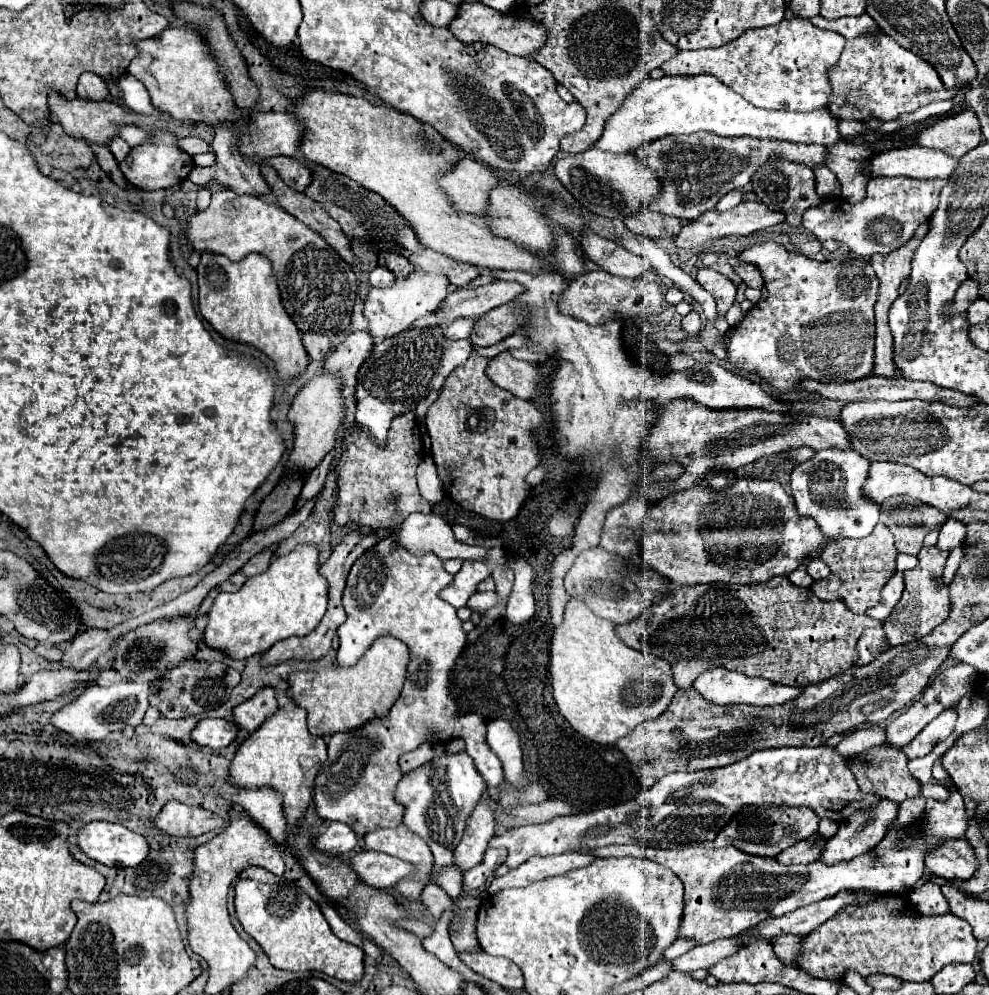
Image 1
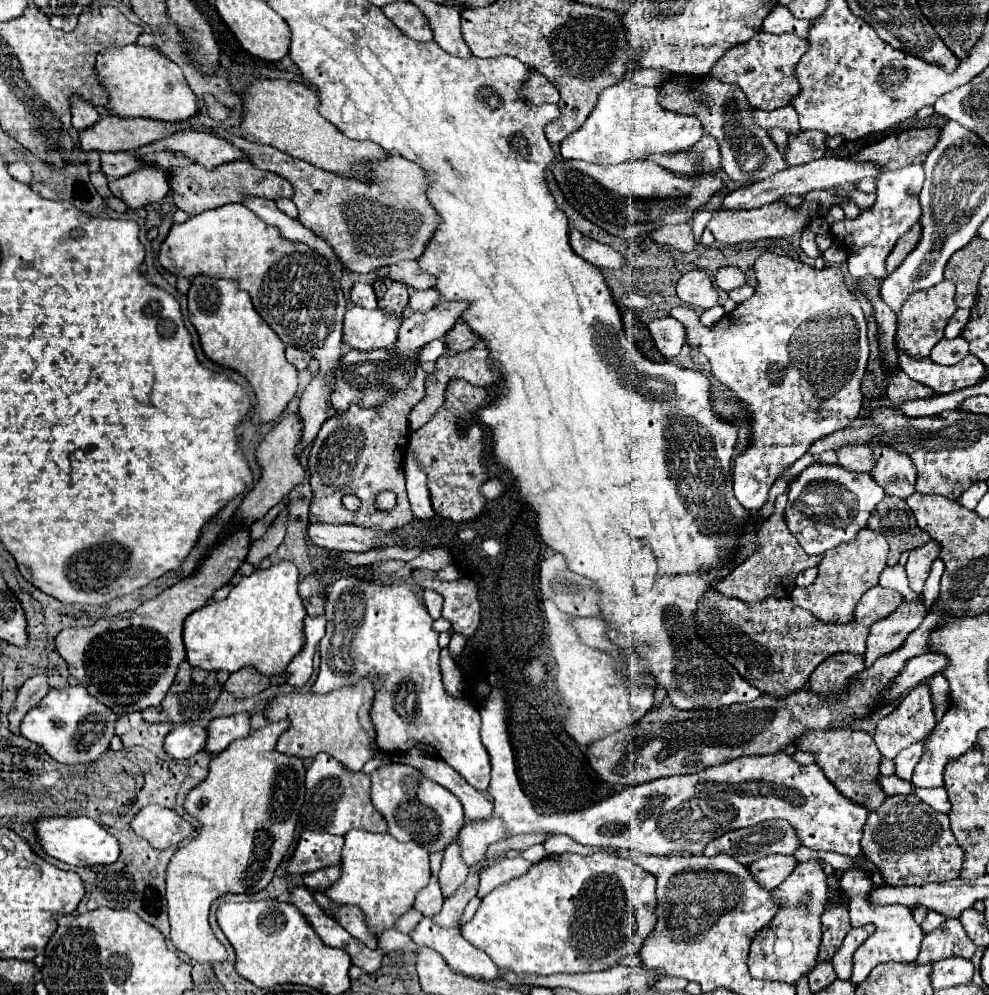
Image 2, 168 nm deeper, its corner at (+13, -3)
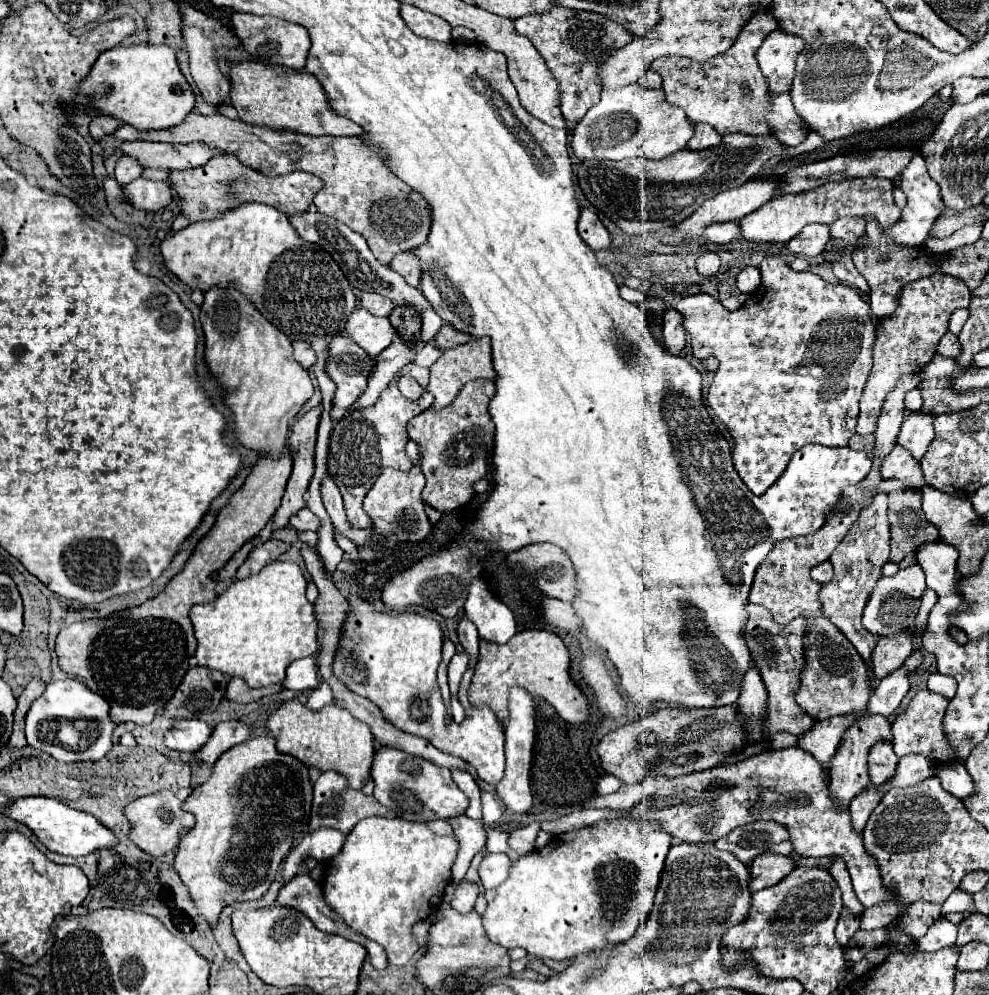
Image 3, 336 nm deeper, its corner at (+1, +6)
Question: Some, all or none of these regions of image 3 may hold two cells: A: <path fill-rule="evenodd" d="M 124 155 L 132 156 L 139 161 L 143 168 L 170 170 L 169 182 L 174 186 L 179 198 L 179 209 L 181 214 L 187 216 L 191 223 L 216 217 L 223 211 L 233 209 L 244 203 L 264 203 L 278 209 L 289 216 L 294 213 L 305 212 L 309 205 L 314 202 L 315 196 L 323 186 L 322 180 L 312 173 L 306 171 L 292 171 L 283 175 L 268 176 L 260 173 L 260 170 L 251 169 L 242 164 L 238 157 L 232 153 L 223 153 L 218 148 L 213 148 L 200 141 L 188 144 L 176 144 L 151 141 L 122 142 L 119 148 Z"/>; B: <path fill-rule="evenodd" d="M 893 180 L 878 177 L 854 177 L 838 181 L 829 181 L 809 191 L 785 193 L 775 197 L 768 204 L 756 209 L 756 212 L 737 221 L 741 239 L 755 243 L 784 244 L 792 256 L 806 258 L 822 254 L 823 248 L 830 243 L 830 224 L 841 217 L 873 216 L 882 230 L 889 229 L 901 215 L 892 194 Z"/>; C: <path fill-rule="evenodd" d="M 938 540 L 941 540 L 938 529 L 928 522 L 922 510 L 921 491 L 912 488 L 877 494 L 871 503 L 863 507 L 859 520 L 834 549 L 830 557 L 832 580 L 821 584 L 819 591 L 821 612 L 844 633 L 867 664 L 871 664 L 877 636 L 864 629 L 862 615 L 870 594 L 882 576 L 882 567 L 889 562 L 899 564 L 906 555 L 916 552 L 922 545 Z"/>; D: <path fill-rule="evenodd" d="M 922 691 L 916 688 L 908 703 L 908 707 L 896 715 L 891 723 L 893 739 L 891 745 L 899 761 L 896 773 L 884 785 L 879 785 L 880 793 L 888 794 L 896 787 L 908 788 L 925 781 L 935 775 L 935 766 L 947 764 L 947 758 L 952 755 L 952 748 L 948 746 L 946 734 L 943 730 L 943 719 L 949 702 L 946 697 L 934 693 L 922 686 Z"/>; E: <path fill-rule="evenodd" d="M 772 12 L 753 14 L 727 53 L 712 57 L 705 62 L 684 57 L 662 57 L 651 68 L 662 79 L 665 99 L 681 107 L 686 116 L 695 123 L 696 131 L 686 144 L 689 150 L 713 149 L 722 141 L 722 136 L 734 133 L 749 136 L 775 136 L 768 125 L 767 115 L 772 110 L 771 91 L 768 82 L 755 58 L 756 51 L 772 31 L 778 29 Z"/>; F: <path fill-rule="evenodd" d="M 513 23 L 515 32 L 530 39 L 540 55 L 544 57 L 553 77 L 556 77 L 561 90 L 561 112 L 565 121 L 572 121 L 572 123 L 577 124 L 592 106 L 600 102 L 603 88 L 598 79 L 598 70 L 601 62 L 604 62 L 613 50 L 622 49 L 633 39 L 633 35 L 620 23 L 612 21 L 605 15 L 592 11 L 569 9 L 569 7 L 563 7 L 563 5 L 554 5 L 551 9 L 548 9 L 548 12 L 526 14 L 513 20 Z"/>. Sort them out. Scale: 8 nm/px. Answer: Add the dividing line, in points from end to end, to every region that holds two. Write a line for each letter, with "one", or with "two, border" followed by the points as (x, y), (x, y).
A: two, border (220, 151), (202, 166), (170, 170)
B: two, border (829, 224), (809, 223), (796, 236), (784, 244)
C: two, border (887, 494), (886, 515), (890, 533), (889, 561)
D: two, border (898, 757), (909, 752), (919, 752), (935, 765)
E: two, border (695, 123), (709, 124), (721, 136)
F: one

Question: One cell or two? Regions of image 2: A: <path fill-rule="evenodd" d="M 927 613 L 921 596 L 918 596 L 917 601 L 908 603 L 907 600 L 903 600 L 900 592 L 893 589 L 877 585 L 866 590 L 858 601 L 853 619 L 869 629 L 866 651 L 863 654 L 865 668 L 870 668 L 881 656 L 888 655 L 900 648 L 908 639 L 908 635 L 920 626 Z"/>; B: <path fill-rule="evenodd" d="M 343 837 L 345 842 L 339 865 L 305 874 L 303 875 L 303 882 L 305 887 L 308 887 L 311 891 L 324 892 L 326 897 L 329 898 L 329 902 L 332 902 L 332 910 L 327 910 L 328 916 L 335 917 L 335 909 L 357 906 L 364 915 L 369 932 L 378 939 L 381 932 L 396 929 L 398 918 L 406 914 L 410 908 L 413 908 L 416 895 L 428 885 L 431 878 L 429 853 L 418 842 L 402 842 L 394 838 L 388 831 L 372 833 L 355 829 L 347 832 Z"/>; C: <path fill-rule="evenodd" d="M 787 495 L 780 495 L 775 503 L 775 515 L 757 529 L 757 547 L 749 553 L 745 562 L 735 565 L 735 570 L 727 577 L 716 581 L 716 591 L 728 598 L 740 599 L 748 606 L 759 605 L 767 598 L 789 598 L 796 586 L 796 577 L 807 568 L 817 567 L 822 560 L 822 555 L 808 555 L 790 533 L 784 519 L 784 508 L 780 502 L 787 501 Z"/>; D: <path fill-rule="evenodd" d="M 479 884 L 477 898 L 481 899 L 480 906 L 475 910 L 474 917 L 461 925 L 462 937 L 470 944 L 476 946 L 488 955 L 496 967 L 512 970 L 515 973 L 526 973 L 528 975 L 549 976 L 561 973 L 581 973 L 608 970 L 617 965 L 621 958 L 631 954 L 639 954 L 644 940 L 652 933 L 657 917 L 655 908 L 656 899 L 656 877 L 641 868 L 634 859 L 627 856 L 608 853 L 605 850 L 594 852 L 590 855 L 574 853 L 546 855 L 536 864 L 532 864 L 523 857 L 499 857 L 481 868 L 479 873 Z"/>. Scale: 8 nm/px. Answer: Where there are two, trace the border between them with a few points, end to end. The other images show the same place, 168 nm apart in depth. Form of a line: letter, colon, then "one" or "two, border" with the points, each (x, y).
A: two, border (903, 600), (893, 612), (876, 621), (868, 628)
B: two, border (339, 864), (339, 876), (323, 891)
C: one
D: two, border (533, 865), (511, 880), (504, 881), (494, 887), (480, 898)

